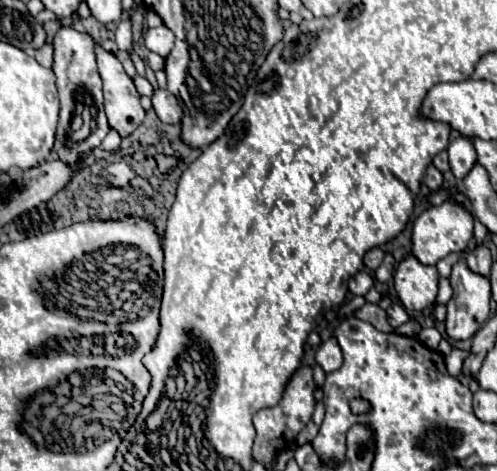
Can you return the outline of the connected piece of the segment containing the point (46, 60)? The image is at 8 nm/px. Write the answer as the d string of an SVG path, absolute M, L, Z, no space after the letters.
M48 38L46 44L34 52L34 58L36 58L42 66L48 66L48 68L52 66L52 38Z

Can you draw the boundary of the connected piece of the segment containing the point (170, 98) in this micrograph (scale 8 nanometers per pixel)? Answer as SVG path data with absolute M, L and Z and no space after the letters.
M156 90L154 96L152 96L152 106L158 114L158 118L164 122L164 124L180 124L184 112L180 108L180 102L176 100L174 94L170 94L168 90Z

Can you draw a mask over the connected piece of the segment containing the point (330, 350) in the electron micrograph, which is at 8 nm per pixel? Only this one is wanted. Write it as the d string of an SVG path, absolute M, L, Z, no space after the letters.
M336 338L326 340L326 342L316 350L316 362L318 362L326 372L332 372L334 368L340 368L342 350L340 350Z

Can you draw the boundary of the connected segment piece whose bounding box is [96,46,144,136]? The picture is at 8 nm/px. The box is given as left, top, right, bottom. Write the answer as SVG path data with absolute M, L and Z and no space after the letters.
M96 46L96 58L104 82L104 106L108 124L118 130L120 136L128 136L144 120L140 94L114 54L106 52L102 46Z

